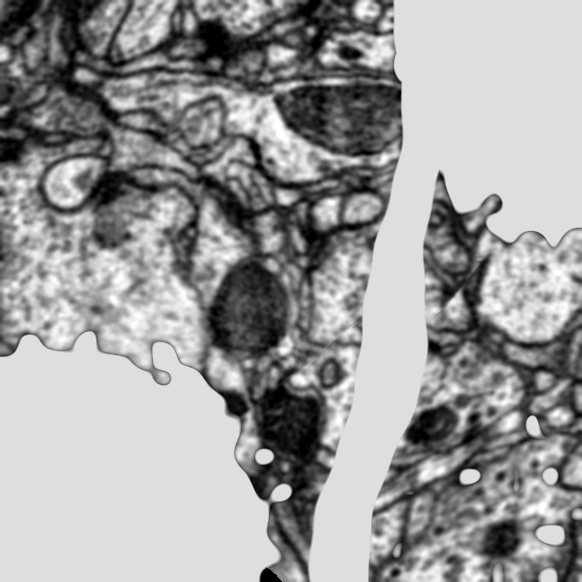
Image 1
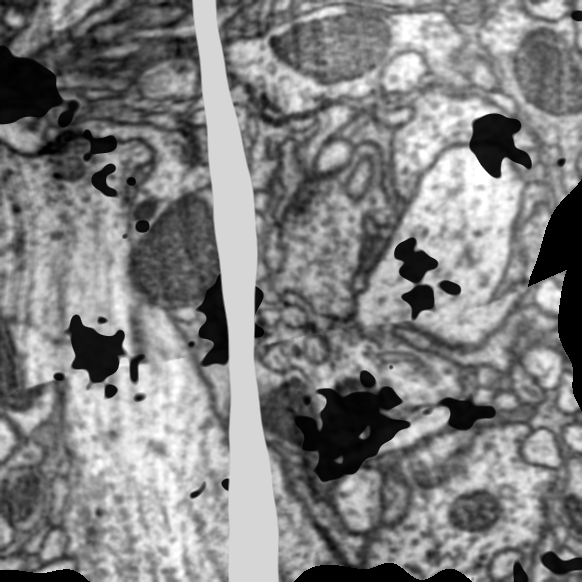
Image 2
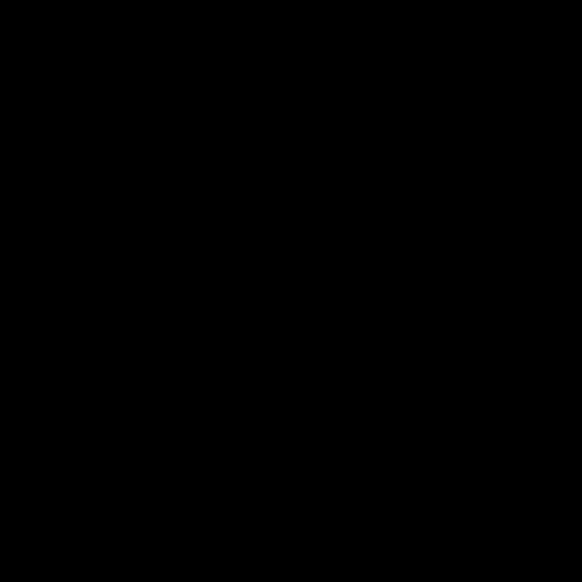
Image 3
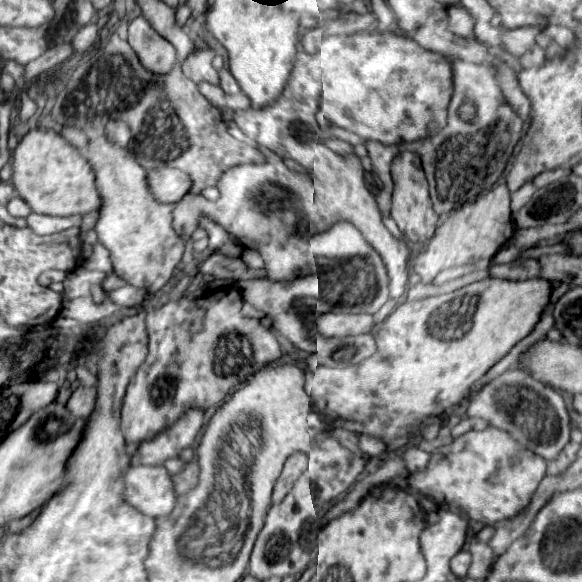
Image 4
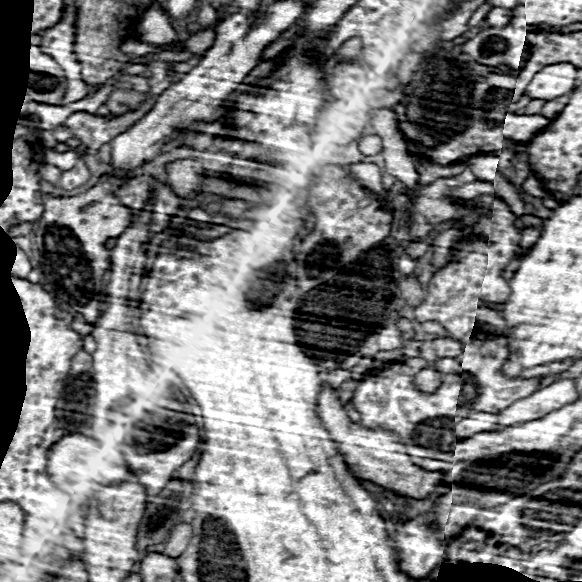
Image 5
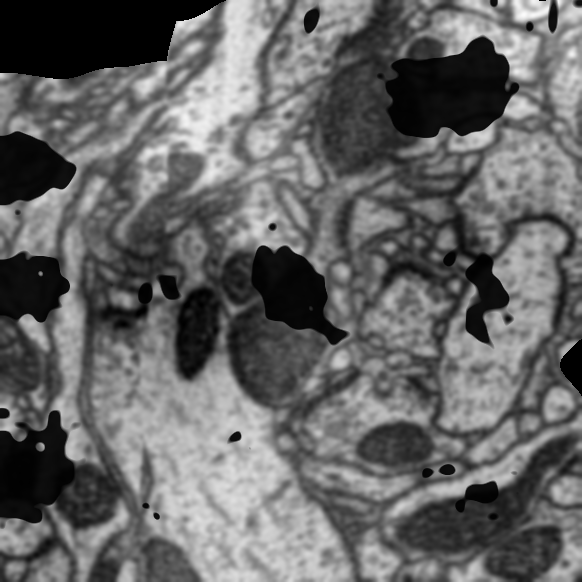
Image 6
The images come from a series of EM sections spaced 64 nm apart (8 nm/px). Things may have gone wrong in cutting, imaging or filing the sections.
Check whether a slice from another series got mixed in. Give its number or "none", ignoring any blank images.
4

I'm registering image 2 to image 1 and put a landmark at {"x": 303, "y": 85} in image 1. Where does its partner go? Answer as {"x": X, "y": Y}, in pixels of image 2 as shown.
{"x": 293, "y": 22}

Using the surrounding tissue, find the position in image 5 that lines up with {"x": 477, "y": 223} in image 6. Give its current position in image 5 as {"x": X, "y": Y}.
{"x": 559, "y": 168}

